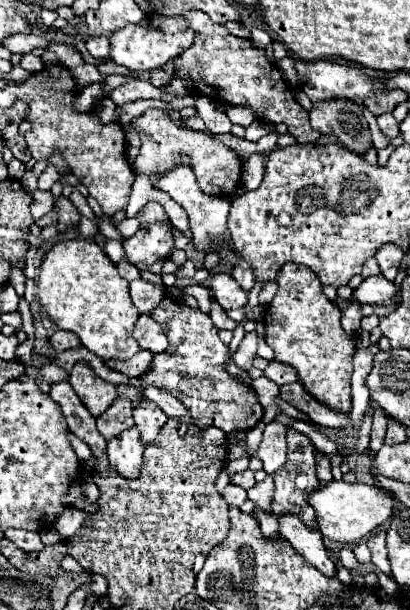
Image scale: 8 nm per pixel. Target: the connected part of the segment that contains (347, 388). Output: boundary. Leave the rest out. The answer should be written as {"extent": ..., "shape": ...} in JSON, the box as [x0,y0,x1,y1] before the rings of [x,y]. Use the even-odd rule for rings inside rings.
{"extent":[263,263,355,413],"shape":[[[285,263],[279,269],[277,275],[277,295],[275,299],[267,305],[265,315],[263,315],[263,323],[265,323],[265,343],[273,349],[275,353],[275,361],[291,365],[297,375],[299,375],[299,383],[311,391],[311,395],[341,413],[349,413],[351,411],[351,373],[353,373],[353,353],[355,353],[355,341],[343,331],[341,327],[341,311],[323,295],[321,291],[321,281],[313,275],[313,271],[309,271],[303,265],[295,265],[295,263]]]}

